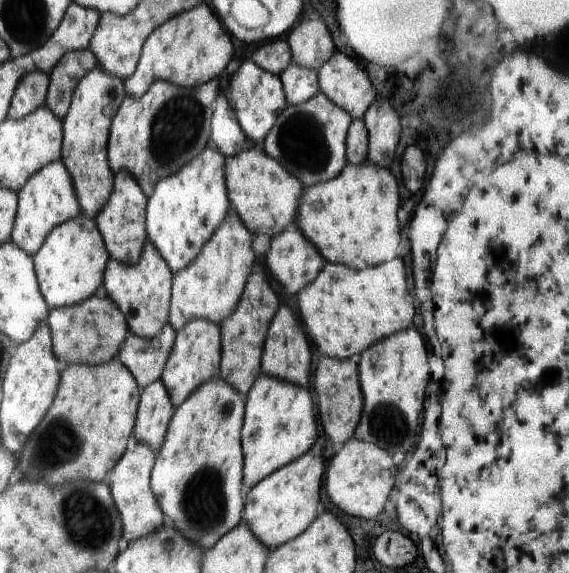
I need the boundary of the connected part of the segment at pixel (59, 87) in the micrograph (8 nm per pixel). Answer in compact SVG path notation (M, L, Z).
M89 49L76 50L65 53L54 68L50 77L50 85L47 89L45 106L63 120L70 107L73 91L79 83L79 79L87 74L87 71L98 67L96 58Z

